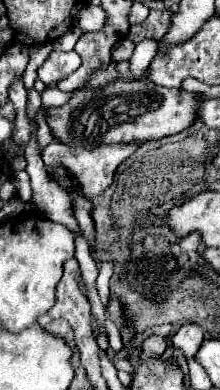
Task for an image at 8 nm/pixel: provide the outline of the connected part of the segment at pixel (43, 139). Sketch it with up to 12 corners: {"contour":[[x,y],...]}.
{"contour":[[46,109],[36,114],[38,123],[37,141],[39,151],[53,140],[45,120]]}

